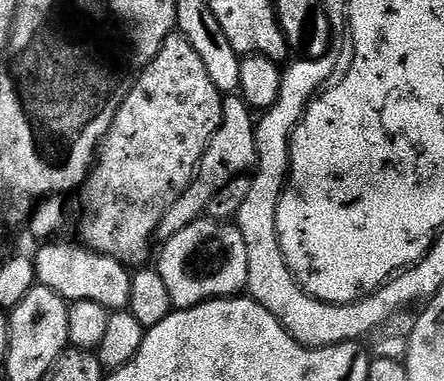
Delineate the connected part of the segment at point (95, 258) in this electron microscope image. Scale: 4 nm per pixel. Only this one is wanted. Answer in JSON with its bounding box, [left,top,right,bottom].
[33,241,132,312]

